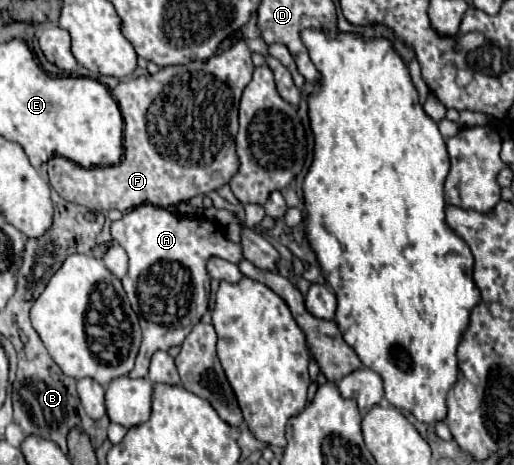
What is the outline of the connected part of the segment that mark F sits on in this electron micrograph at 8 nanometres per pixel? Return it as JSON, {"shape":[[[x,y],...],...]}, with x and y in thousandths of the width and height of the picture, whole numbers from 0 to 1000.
{"shape":[[[461,88],[449,105],[422,114],[399,131],[313,144],[302,161],[235,174],[224,191],[216,191],[216,204],[224,209],[243,260],[235,346],[228,355],[165,363],[126,338],[99,338],[95,389],[103,406],[123,428],[173,445],[181,454],[251,454],[278,437],[329,445],[352,432],[368,432],[379,419],[403,419],[430,406],[465,368],[465,338],[457,329],[461,230],[477,183],[488,174],[492,148],[496,144],[488,131],[488,110],[481,105],[477,88]]]}

